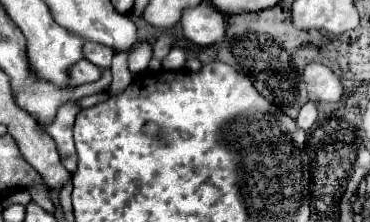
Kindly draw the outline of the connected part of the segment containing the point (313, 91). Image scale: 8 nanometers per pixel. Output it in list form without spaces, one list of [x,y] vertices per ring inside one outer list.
[[[309,63],[305,67],[305,85],[313,101],[339,101],[343,95],[341,79],[321,63]]]

